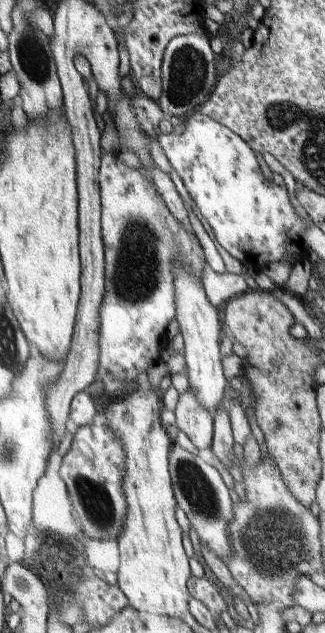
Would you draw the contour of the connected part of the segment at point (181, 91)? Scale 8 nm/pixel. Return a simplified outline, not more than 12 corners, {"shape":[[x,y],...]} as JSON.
{"shape":[[173,37],[158,102],[178,123],[219,79],[209,38]]}

